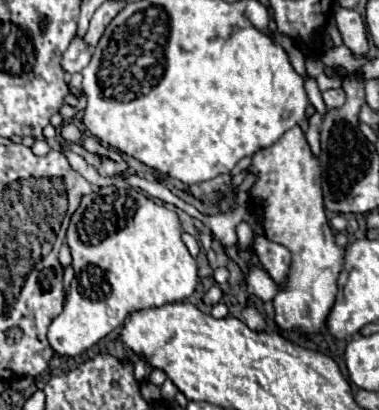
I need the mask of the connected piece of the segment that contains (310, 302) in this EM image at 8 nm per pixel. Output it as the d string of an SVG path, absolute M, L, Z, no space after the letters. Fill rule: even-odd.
M301 126L289 128L273 146L253 154L249 172L255 174L249 198L253 208L259 208L265 238L285 246L293 254L289 278L273 300L275 326L315 336L325 326L335 302L337 278L343 270L343 248L335 244L335 234L325 216L319 160L313 156Z

